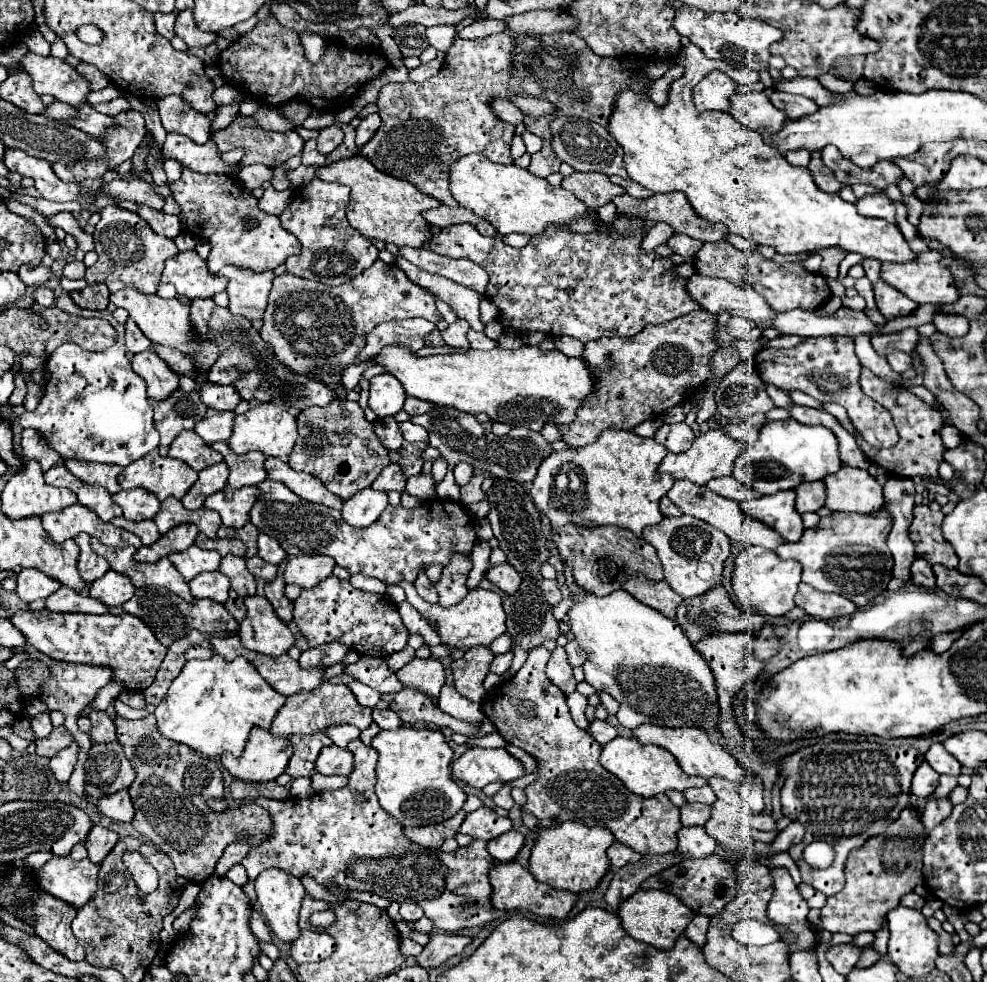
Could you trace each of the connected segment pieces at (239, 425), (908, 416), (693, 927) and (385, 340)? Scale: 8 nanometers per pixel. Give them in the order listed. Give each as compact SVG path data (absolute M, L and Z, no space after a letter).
M265 401L265 403L255 405L247 413L235 417L235 427L233 427L233 435L229 439L229 447L239 455L249 453L249 451L261 451L263 455L287 459L293 445L295 445L295 439L297 439L297 419L295 419L295 415L291 415L281 405L275 405L273 401Z
M865 367L861 369L859 383L861 383L861 389L867 397L881 403L891 413L895 427L899 431L899 443L889 447L889 449L859 445L863 449L863 453L867 455L867 459L881 465L883 469L887 469L889 473L893 473L897 477L909 477L909 479L913 479L913 477L934 477L937 484L949 487L948 482L937 478L939 463L943 461L943 453L945 453L945 445L941 441L941 427L943 427L941 413L937 413L933 407L929 407L925 401L917 399L915 395L907 393L907 389L903 389L899 383L881 381L877 375L869 373L869 369L865 369Z
M695 915L693 921L691 921L691 923L687 925L687 929L685 929L685 937L691 939L695 945L703 947L703 945L705 945L707 925L709 925L709 917L705 917L705 915Z
M405 319L405 321L389 321L377 325L369 337L367 345L355 357L355 365L361 365L373 359L385 345L401 345L411 351L419 351L423 347L423 339L427 333L435 329L435 323L425 319Z

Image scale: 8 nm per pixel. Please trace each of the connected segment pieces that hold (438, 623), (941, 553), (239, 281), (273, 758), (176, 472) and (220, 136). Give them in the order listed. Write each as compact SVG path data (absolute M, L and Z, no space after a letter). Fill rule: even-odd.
M401 583L401 587L407 593L407 601L429 621L437 627L437 633L441 637L443 645L449 647L477 647L477 645L489 645L493 639L505 633L505 611L503 611L503 601L495 591L489 589L471 589L463 601L459 601L453 607L441 607L439 603L427 603L423 601L417 591L413 589L411 583Z
M915 505L909 535L915 543L915 553L929 563L941 563L949 569L957 567L957 555L949 541L941 535L941 511L931 511L927 505Z
M237 265L223 267L219 271L229 279L229 311L233 315L243 315L247 319L261 319L267 307L267 295L273 283L273 271L253 273L251 269L241 269Z
M253 727L241 757L223 753L221 763L233 777L241 781L263 783L277 779L285 771L291 755L293 749L289 749L287 737L277 737L271 731Z
M157 449L141 457L141 461L133 461L133 465L127 465L119 473L123 489L145 487L155 493L159 501L165 501L169 495L181 499L195 481L197 471L173 457L161 457Z
M237 113L233 117L233 121L225 127L225 129L219 129L215 133L211 133L211 139L215 141L217 149L219 151L231 151L231 149L243 149L245 155L241 159L241 167L245 165L253 165L253 163L259 163L259 165L265 165L265 167L279 167L283 165L287 159L295 157L301 153L303 149L303 139L299 137L297 131L287 131L287 133L277 133L277 131L265 131L257 125L257 121L253 117L245 117L241 113Z

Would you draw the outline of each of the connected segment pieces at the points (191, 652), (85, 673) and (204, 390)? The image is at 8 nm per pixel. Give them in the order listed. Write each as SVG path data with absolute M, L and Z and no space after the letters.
M192 646L185 651L185 659L209 659L213 655L213 651L209 648L202 648L200 646Z
M59 663L57 667L51 669L51 679L41 687L41 699L47 703L47 707L49 707L51 711L57 709L57 711L61 711L61 713L65 715L65 723L63 723L63 725L67 727L67 731L73 735L73 739L75 739L75 741L79 743L79 747L81 747L79 761L77 761L75 771L73 771L73 775L71 775L71 779L69 779L71 791L75 791L75 793L81 795L81 797L83 797L83 793L85 793L85 787L83 787L83 781L85 781L83 763L85 763L87 751L89 751L89 747L91 747L91 737L89 737L87 733L81 733L81 731L77 729L77 717L79 717L79 711L81 711L85 705L89 705L89 703L95 699L97 691L99 691L101 687L105 687L111 679L113 679L113 669L109 669L109 667Z
M209 381L199 387L199 395L207 407L213 407L217 411L233 411L241 401L241 395L237 393L235 387L217 385L217 383L209 383Z

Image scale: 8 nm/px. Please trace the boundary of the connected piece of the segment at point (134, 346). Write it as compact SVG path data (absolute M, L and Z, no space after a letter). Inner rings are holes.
M127 319L125 323L125 341L131 353L141 353L151 347L151 341L137 329L137 323L133 319Z

